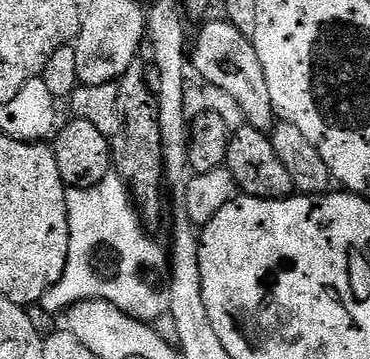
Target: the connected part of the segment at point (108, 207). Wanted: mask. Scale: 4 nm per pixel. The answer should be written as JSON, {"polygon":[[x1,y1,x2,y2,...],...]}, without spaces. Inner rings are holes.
{"polygon":[[111,179,106,182,102,191,96,192,95,209,87,209,84,213,75,213,69,219,69,259,65,263,65,275,56,285,49,287,45,291,41,308,44,313,54,315,62,314,71,306,81,303,82,301,104,301,111,303,138,321,148,323,159,323,159,321,168,316,167,308,169,307,169,295,166,288,154,285,151,281,143,278,142,269,146,265,163,265,166,266,169,261,168,254,159,250,159,245,155,241,150,241,148,230,145,228,138,209,135,208,129,187,125,182,118,179]]}

